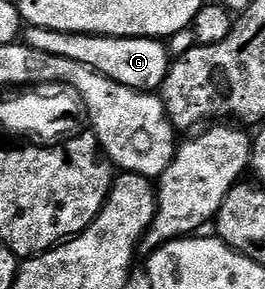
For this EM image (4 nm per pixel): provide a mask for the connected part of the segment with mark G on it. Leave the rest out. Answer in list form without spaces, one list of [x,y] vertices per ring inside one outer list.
[[[27,27],[24,42],[30,48],[44,50],[44,54],[56,54],[56,58],[72,58],[92,71],[99,72],[120,86],[135,88],[137,92],[153,93],[161,89],[172,57],[167,45],[152,36],[94,36],[90,32],[57,32],[47,28]]]

